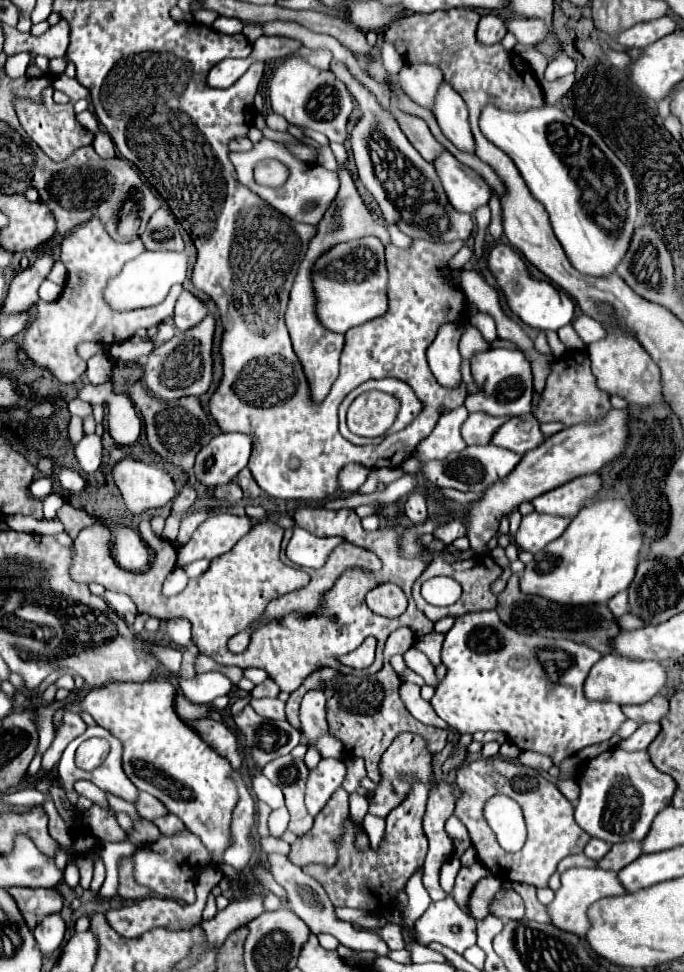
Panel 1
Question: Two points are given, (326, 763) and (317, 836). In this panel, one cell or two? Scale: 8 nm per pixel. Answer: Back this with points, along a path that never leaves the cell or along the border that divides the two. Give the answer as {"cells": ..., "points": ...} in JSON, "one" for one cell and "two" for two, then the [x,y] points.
{"cells":"two","points":[[314,817],[323,810],[329,798],[342,786]]}

